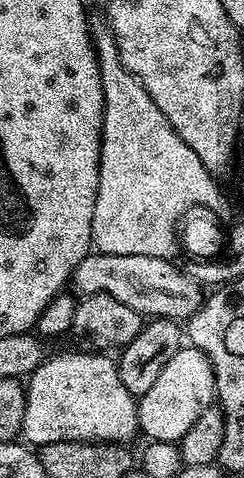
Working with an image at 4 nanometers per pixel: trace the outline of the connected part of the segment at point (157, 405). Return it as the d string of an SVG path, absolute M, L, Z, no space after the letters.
M191 345L181 347L170 362L162 368L158 381L151 389L139 396L140 431L148 434L152 441L166 441L179 444L180 439L194 425L194 420L202 414L202 409L213 406L216 399L216 378L212 362L198 348Z

